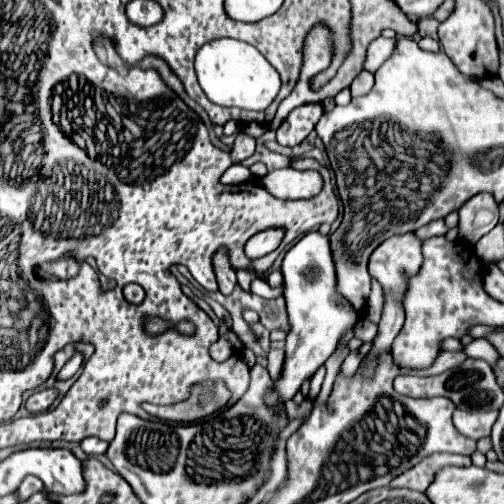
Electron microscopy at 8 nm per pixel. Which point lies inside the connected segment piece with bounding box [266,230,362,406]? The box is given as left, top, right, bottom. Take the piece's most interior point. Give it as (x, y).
(319, 317)

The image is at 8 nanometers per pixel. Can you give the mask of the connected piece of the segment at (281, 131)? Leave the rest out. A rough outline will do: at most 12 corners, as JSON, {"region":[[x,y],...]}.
{"region":[[322,104],[294,108],[276,130],[282,146],[300,144],[324,114]]}

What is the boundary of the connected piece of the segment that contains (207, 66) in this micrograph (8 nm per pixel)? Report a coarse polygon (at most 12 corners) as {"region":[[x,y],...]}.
{"region":[[218,38],[196,54],[210,102],[266,110],[282,86],[254,46]]}

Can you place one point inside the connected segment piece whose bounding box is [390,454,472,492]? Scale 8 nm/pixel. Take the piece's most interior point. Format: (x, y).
(422, 475)

